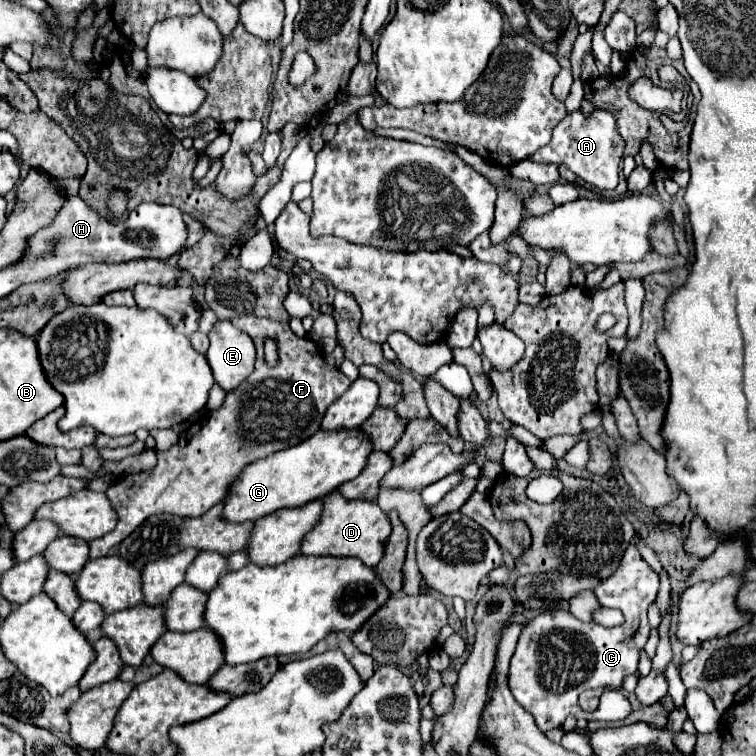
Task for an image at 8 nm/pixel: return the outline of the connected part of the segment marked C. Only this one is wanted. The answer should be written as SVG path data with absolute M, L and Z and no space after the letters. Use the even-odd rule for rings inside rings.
M631 544L623 554L619 568L599 582L597 600L607 608L619 608L625 616L621 626L605 628L595 622L581 622L567 610L541 612L525 624L517 650L511 658L509 688L515 700L537 718L537 726L547 732L563 726L569 714L579 716L579 694L589 688L621 688L625 676L635 674L641 650L649 638L647 610L655 602L659 590L659 574L641 558ZM549 686L549 690L545 688ZM539 694L539 698L537 698Z

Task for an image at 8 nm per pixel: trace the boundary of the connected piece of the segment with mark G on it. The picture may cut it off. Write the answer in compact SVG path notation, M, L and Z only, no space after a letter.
M319 430L311 438L283 452L275 452L263 460L249 464L235 484L229 488L229 496L223 504L223 520L227 522L255 522L281 508L299 508L313 502L339 484L349 482L361 474L371 454L371 442L361 430L339 430L323 432Z

